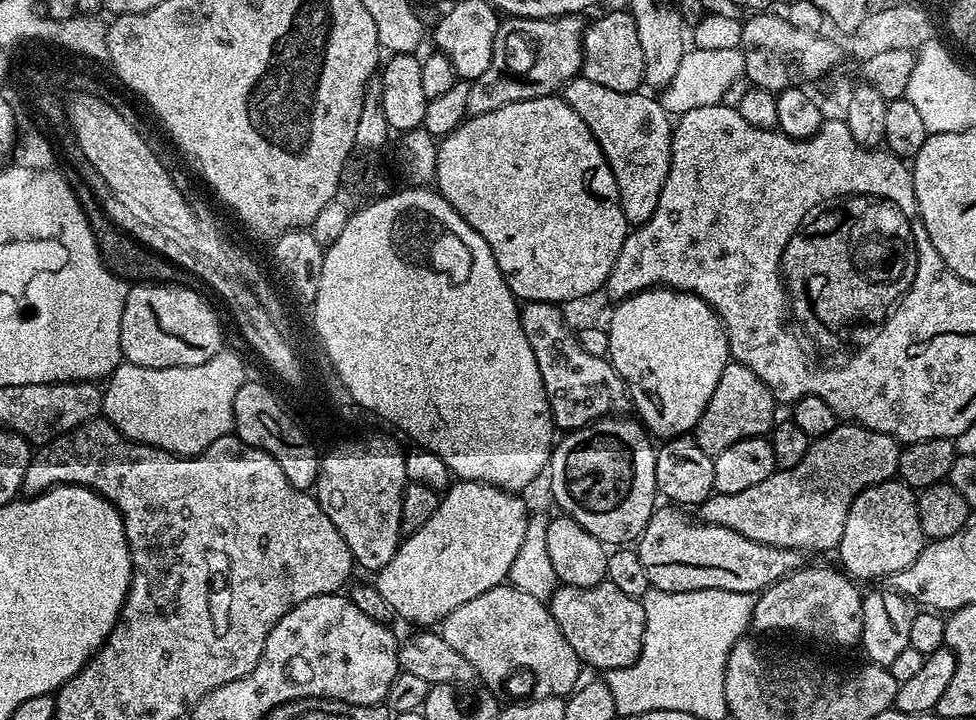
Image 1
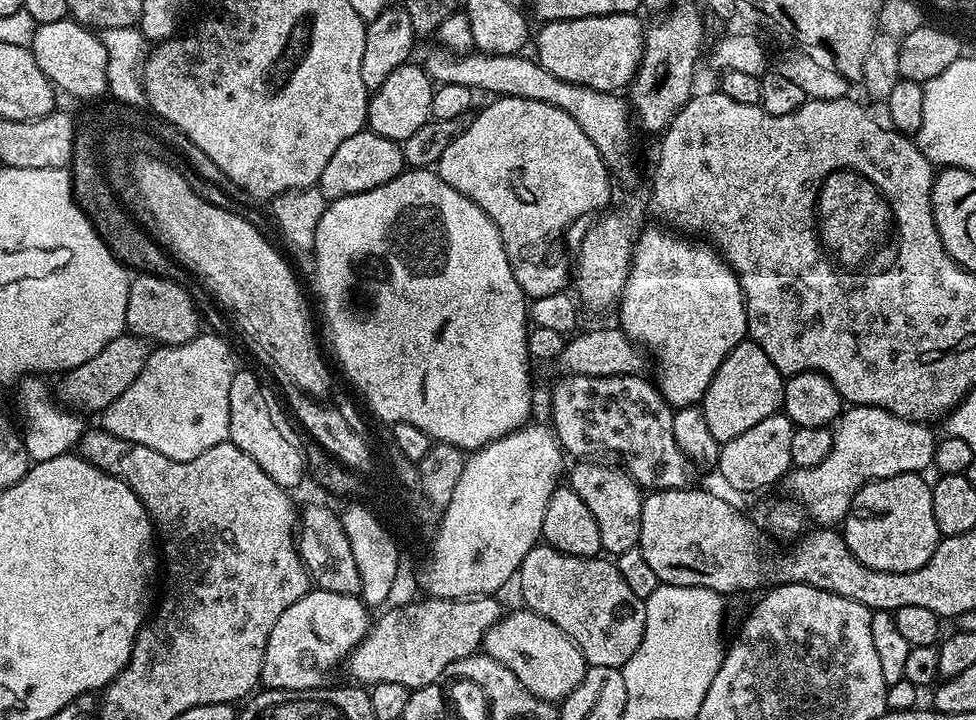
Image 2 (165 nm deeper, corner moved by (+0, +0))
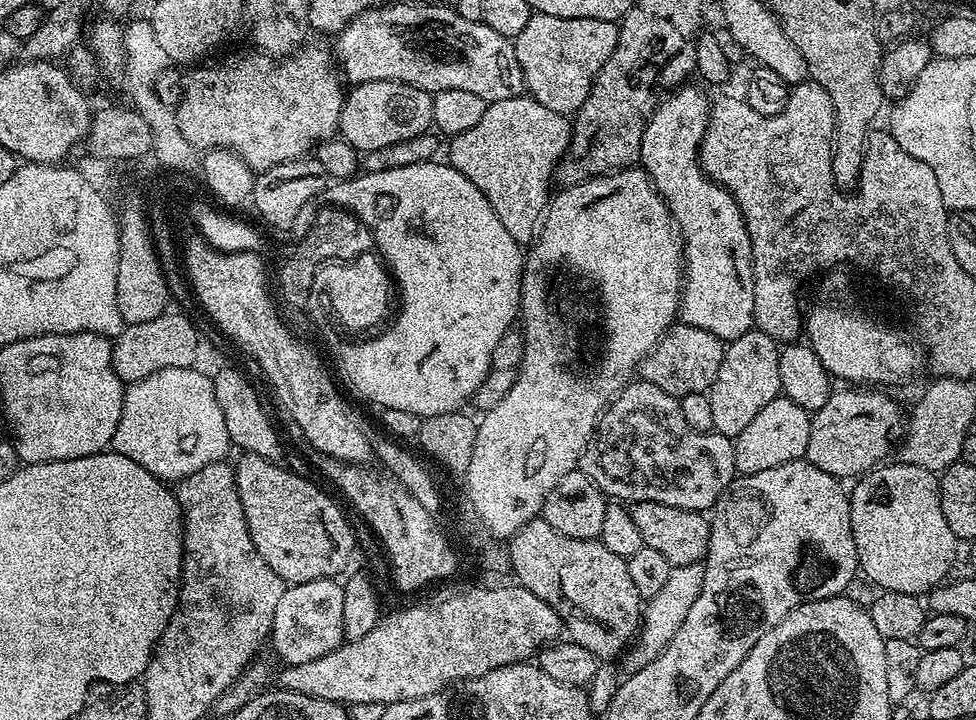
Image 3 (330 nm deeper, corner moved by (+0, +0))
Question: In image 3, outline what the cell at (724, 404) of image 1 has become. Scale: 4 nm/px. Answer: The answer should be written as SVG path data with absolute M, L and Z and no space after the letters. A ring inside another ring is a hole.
M753 330L742 334L742 338L731 341L724 349L722 366L718 366L718 378L714 378L711 388L706 395L710 398L710 410L714 417L714 429L721 432L723 436L735 438L746 430L746 426L753 418L764 409L768 403L774 402L776 396L781 395L780 379L778 378L778 358L780 357L780 348L778 341L770 338L770 334Z

